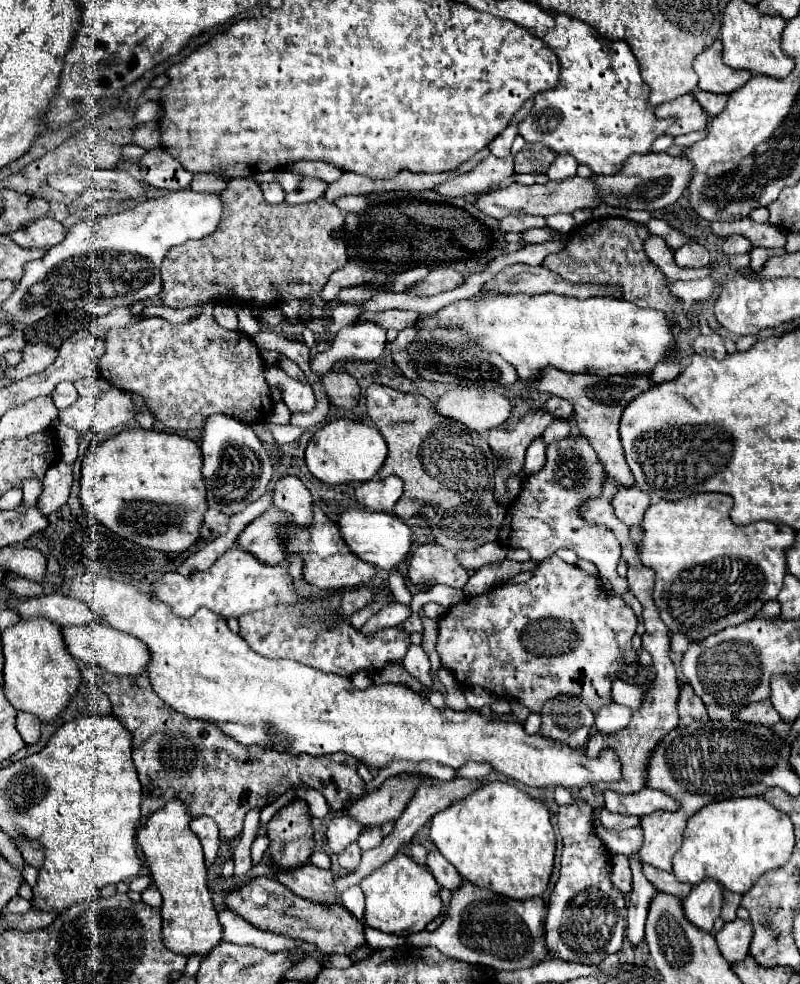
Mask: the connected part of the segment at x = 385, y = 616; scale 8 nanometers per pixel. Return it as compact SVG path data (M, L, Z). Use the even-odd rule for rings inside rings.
M393 602L389 606L385 606L381 612L377 612L375 616L371 616L367 620L367 624L363 626L363 632L377 632L383 626L397 626L403 620L407 620L411 616L411 608L399 602Z

